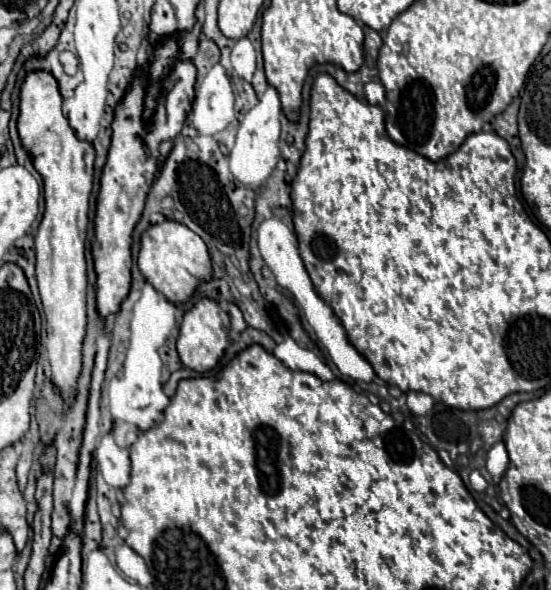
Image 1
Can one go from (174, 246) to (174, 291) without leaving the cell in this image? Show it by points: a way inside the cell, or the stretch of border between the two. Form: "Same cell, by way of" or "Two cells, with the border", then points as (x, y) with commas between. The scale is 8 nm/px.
Same cell, by way of (162, 266)

